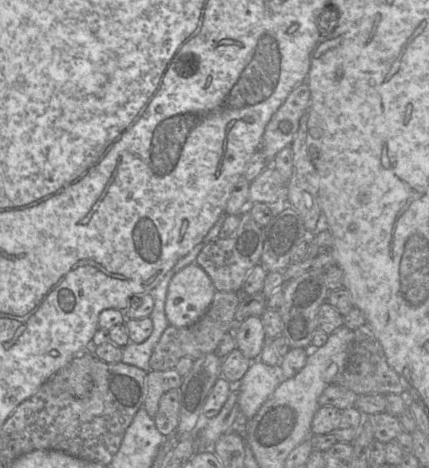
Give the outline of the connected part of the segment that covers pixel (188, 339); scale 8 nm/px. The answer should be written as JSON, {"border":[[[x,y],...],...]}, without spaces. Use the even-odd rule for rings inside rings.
{"border":[[[217,291],[205,315],[195,324],[188,327],[169,325],[162,333],[150,358],[150,369],[165,371],[174,369],[182,357],[196,360],[208,353],[215,352],[223,336],[234,324],[235,312],[241,299],[241,292]]]}

